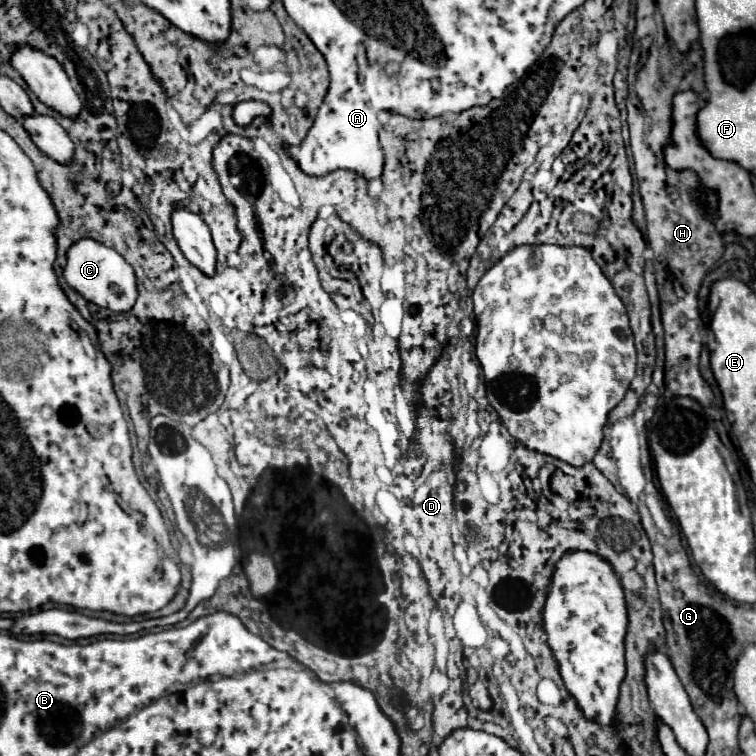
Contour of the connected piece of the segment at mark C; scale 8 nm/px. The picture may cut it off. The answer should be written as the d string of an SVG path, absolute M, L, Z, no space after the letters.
M79 239L69 247L63 277L67 285L87 301L111 311L129 311L137 299L137 283L131 265L115 249L93 239Z

